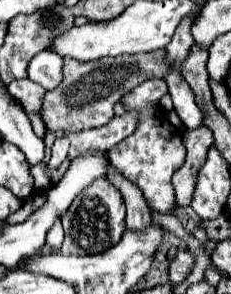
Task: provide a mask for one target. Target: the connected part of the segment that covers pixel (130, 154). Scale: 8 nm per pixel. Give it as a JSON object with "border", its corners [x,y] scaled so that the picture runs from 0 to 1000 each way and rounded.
{"border":[[[641,272],[632,286],[589,293],[571,313],[554,313],[528,347],[545,367],[580,367],[615,388],[615,408],[597,422],[597,435],[580,442],[580,456],[563,456],[545,476],[528,476],[519,490],[502,490],[476,517],[476,558],[537,599],[554,605],[571,626],[589,626],[641,701],[675,707],[684,721],[736,721],[736,707],[753,707],[762,680],[753,680],[753,639],[745,639],[745,592],[797,558],[797,531],[805,531],[805,503],[788,480],[788,459],[719,401],[710,381],[684,381],[667,367],[667,354],[727,313],[727,293],[710,272]]]}

